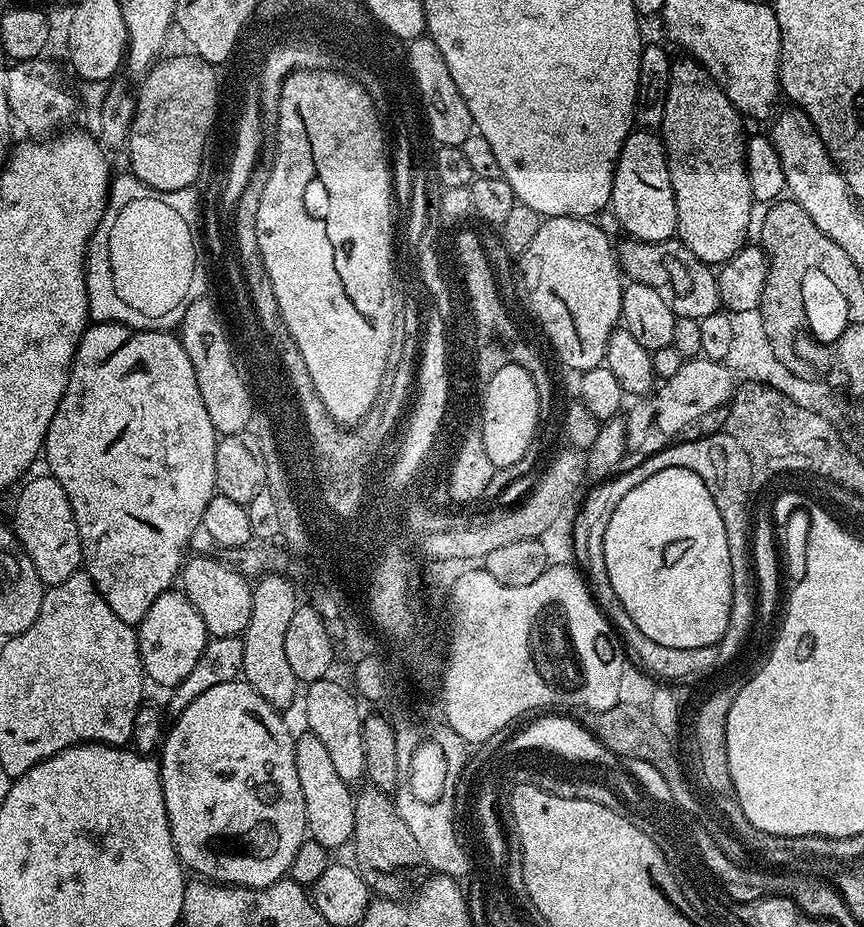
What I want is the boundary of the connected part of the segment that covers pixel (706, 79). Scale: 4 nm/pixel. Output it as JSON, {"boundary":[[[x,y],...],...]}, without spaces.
{"boundary":[[[673,59],[670,70],[670,90],[666,94],[664,117],[659,126],[664,149],[668,155],[670,182],[674,186],[676,207],[676,234],[680,240],[704,264],[719,266],[728,263],[745,247],[748,227],[752,224],[754,201],[750,190],[750,178],[744,161],[746,131],[740,123],[742,117],[726,98],[713,76],[697,60]]]}

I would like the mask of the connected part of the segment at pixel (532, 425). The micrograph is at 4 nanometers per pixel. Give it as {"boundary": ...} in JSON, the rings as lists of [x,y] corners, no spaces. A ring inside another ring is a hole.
{"boundary":[[[503,366],[499,375],[492,380],[491,388],[488,388],[487,412],[484,414],[482,429],[482,445],[485,446],[486,455],[493,462],[493,466],[502,468],[518,461],[527,448],[534,444],[540,419],[542,413],[533,378],[522,366]]]}

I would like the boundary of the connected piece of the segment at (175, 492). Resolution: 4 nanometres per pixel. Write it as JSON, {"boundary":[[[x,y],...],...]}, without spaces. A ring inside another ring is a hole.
{"boundary":[[[93,323],[85,328],[78,342],[78,350],[72,359],[72,372],[68,376],[68,385],[60,399],[58,410],[50,422],[50,430],[44,439],[43,459],[48,459],[47,471],[66,490],[66,498],[70,498],[70,506],[74,514],[74,522],[78,526],[78,534],[82,542],[83,571],[94,582],[94,586],[106,598],[110,610],[122,618],[122,622],[136,626],[140,619],[154,606],[154,598],[158,594],[169,591],[177,583],[180,570],[184,566],[188,543],[195,532],[201,531],[206,514],[206,502],[217,495],[216,475],[214,474],[214,454],[218,434],[214,430],[214,422],[210,422],[210,414],[206,414],[206,406],[202,406],[202,394],[198,394],[198,382],[194,378],[194,366],[190,366],[190,358],[184,349],[179,335],[167,332],[137,332],[127,328],[125,324]]]}

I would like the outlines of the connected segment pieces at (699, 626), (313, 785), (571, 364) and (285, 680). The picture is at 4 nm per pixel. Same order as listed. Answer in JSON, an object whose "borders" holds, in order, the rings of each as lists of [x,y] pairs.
{"borders":[[[[667,468],[658,470],[658,474],[653,474],[646,482],[635,486],[630,494],[626,494],[617,510],[611,515],[610,524],[606,529],[605,536],[605,560],[607,573],[610,576],[610,583],[613,586],[611,595],[619,601],[622,606],[626,606],[626,614],[634,618],[634,626],[646,634],[646,638],[654,638],[667,648],[710,648],[720,643],[726,634],[726,626],[730,618],[730,606],[732,605],[732,567],[730,566],[730,546],[728,541],[730,533],[724,525],[724,512],[722,508],[714,506],[714,498],[710,496],[710,490],[698,474],[694,474],[689,468]]],[[[309,730],[295,737],[298,782],[302,782],[302,798],[306,798],[308,836],[329,850],[340,848],[351,841],[354,834],[354,792],[350,784],[338,776],[329,751],[321,739]]],[[[550,216],[541,219],[538,234],[534,234],[530,246],[526,246],[524,253],[518,257],[520,288],[524,291],[524,300],[533,318],[540,323],[545,338],[552,343],[557,358],[566,367],[573,368],[576,374],[604,364],[606,342],[621,323],[620,307],[625,286],[613,241],[608,241],[607,234],[592,223],[596,222],[579,216]]],[[[269,574],[261,576],[255,581],[252,589],[252,613],[250,622],[246,630],[242,633],[244,650],[242,652],[242,676],[247,680],[249,686],[258,690],[266,702],[270,702],[272,707],[277,710],[285,710],[292,704],[292,699],[296,696],[298,681],[293,670],[290,670],[289,659],[286,658],[285,637],[286,630],[289,629],[290,618],[294,617],[294,612],[298,605],[298,588],[290,586],[286,578],[281,574]]]]}

